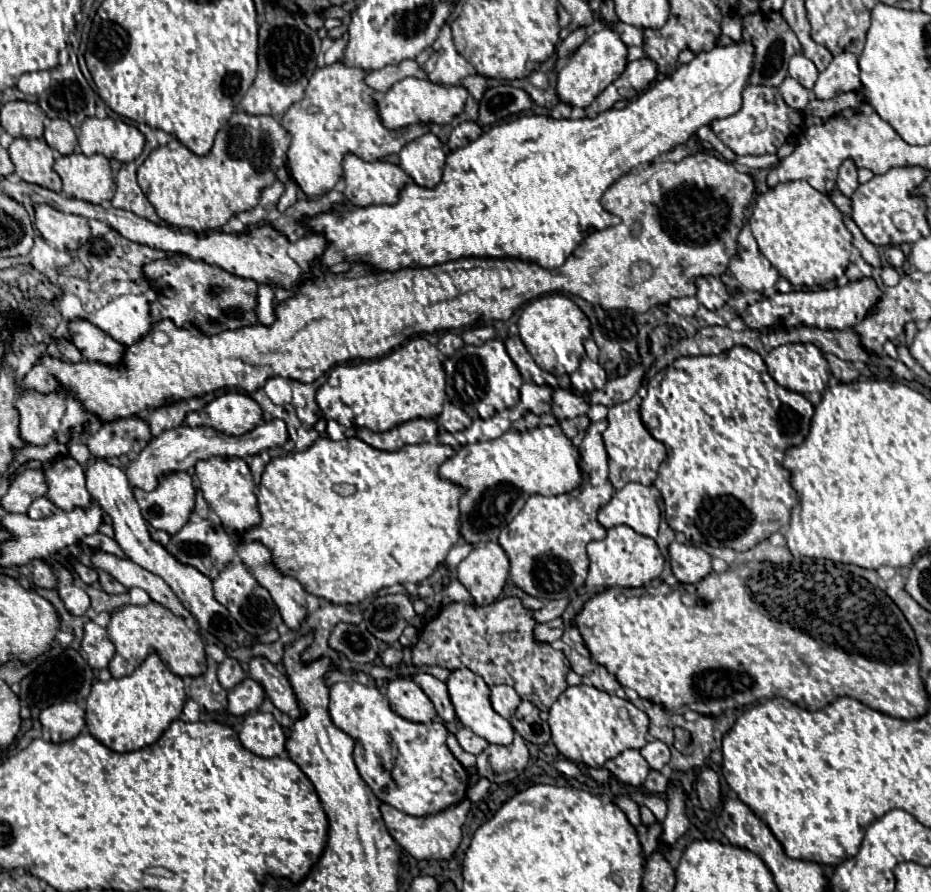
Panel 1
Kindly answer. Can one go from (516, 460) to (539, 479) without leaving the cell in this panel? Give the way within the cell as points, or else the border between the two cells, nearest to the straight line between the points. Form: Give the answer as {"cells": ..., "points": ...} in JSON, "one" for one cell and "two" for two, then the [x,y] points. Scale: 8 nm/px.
{"cells":"one","points":[[528,481]]}

